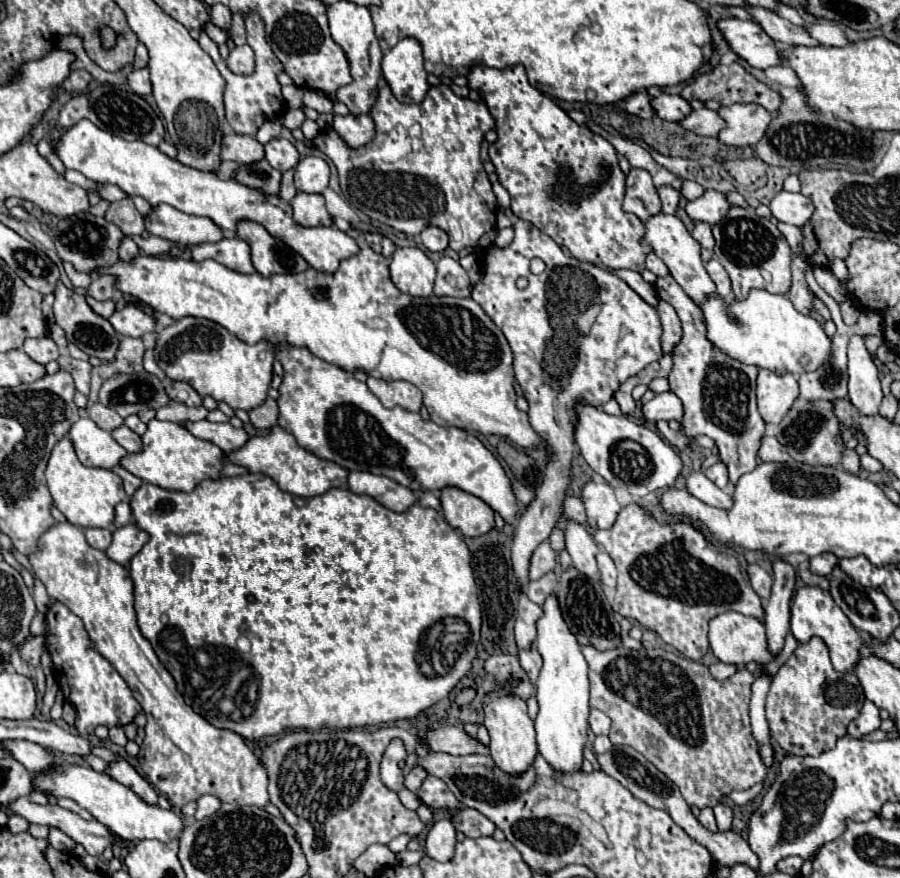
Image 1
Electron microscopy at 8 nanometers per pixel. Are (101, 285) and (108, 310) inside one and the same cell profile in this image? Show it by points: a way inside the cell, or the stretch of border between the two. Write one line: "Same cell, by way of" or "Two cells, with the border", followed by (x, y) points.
Two cells, with the border (87, 296), (91, 296), (92, 298), (94, 298), (94, 300), (99, 301), (106, 301), (111, 299), (116, 300)

